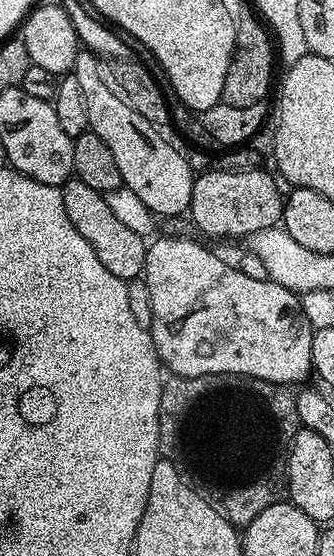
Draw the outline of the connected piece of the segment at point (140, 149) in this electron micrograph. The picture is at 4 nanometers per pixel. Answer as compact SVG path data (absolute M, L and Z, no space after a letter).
M86 48L80 49L79 55L75 57L75 68L73 73L81 83L81 93L85 96L85 109L89 112L87 121L90 130L101 140L105 140L105 145L109 152L113 152L113 161L117 163L117 169L121 171L121 180L126 189L131 189L131 194L147 210L152 210L155 214L164 214L171 218L174 214L186 215L191 208L191 197L193 196L193 184L197 181L196 171L192 170L187 163L186 154L177 152L172 145L165 144L160 139L160 135L155 130L153 124L145 120L140 112L135 112L123 96L120 96L113 89L112 83L106 82L99 75L100 59Z

